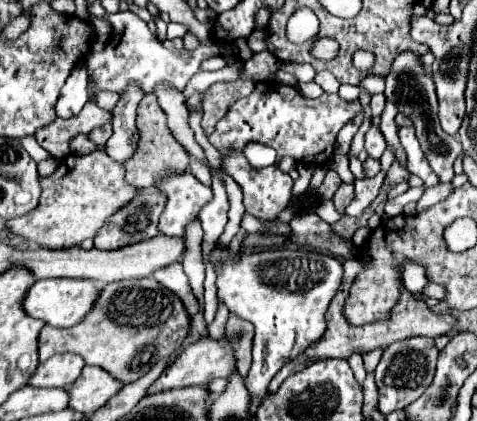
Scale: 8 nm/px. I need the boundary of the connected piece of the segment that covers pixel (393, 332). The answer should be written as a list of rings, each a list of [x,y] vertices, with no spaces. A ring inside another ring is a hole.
[[[344,260],[342,266],[344,269],[342,284],[340,284],[336,296],[332,298],[328,310],[326,310],[326,332],[322,334],[320,340],[316,340],[312,346],[308,346],[308,350],[304,350],[300,356],[296,356],[292,362],[288,362],[272,378],[270,386],[268,386],[268,394],[272,394],[274,390],[278,390],[280,384],[282,384],[282,380],[286,380],[286,376],[290,374],[290,368],[288,368],[290,364],[302,364],[302,362],[314,362],[314,360],[326,360],[326,358],[350,358],[356,352],[358,354],[366,354],[366,352],[376,350],[376,348],[388,348],[392,342],[406,340],[406,338],[412,338],[412,336],[430,336],[430,338],[436,338],[440,334],[446,334],[448,330],[454,330],[454,326],[456,326],[456,318],[454,316],[438,316],[438,314],[434,314],[424,302],[416,300],[403,284],[400,284],[400,302],[396,304],[396,310],[392,312],[392,318],[388,322],[350,326],[344,320],[344,316],[342,316],[342,306],[344,306],[344,300],[346,300],[346,296],[349,294],[356,274],[360,272],[360,262],[356,262],[356,260]]]

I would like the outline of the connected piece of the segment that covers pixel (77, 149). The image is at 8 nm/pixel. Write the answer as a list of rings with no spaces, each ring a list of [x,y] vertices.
[[[80,134],[80,136],[76,136],[76,138],[70,142],[70,150],[72,150],[74,154],[90,154],[92,150],[96,150],[96,144],[92,144],[92,142],[88,140],[88,136]]]

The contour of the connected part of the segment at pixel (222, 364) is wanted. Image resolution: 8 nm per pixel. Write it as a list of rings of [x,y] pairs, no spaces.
[[[210,336],[200,338],[198,342],[186,346],[178,358],[160,374],[158,380],[154,380],[150,384],[150,388],[146,390],[146,396],[164,392],[164,390],[172,390],[172,388],[186,388],[186,386],[200,386],[200,384],[208,384],[214,378],[226,378],[232,370],[236,368],[236,358],[230,346],[230,340],[212,340]]]

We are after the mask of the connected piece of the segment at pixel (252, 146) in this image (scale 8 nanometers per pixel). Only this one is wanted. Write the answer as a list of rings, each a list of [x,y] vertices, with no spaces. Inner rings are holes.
[[[248,142],[244,146],[244,156],[256,168],[266,168],[266,166],[276,162],[276,150],[268,148],[264,144],[258,144],[258,142]]]

